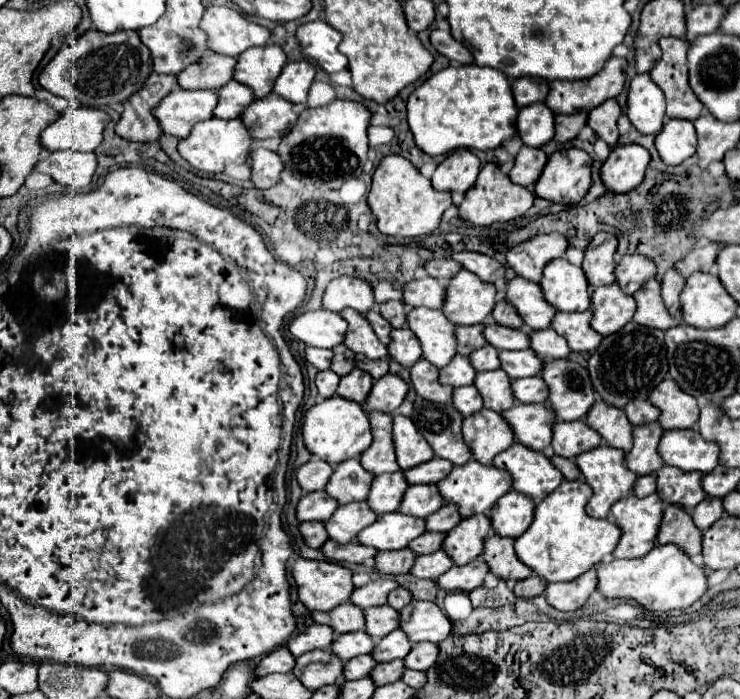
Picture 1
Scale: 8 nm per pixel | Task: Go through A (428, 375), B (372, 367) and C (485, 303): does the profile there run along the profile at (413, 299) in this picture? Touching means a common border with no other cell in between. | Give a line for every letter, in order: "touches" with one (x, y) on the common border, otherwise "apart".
A: apart
B: apart
C: touches (445, 296)

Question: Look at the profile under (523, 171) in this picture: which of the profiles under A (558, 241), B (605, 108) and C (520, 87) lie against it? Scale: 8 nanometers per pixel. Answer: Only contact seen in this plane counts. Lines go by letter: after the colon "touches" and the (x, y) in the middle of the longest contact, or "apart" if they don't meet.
A: apart
B: apart
C: apart

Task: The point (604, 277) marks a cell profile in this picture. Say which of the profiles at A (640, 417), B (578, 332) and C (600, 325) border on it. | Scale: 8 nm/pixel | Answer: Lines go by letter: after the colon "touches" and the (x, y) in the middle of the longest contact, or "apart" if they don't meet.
A: apart
B: apart
C: touches (603, 284)

